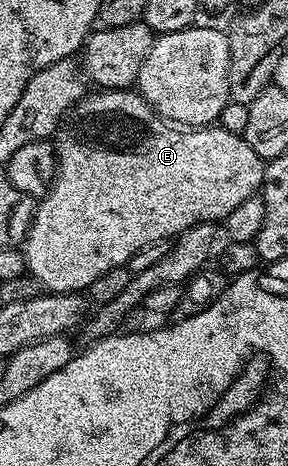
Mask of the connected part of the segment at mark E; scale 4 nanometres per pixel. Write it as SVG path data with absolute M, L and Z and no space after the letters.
M136 89L103 90L86 93L85 97L69 109L68 114L61 120L61 125L55 134L55 149L57 151L57 177L53 180L53 187L45 197L36 203L33 212L33 223L25 235L23 253L25 255L25 269L35 279L38 287L44 288L51 294L76 294L88 291L91 284L103 272L111 272L111 268L125 266L135 252L147 248L156 242L176 239L187 228L200 222L220 223L228 214L235 212L238 204L243 204L252 194L258 193L265 180L265 162L247 144L247 140L240 134L227 132L220 124L198 126L196 128L178 128L165 119L159 117L143 100L143 96Z

